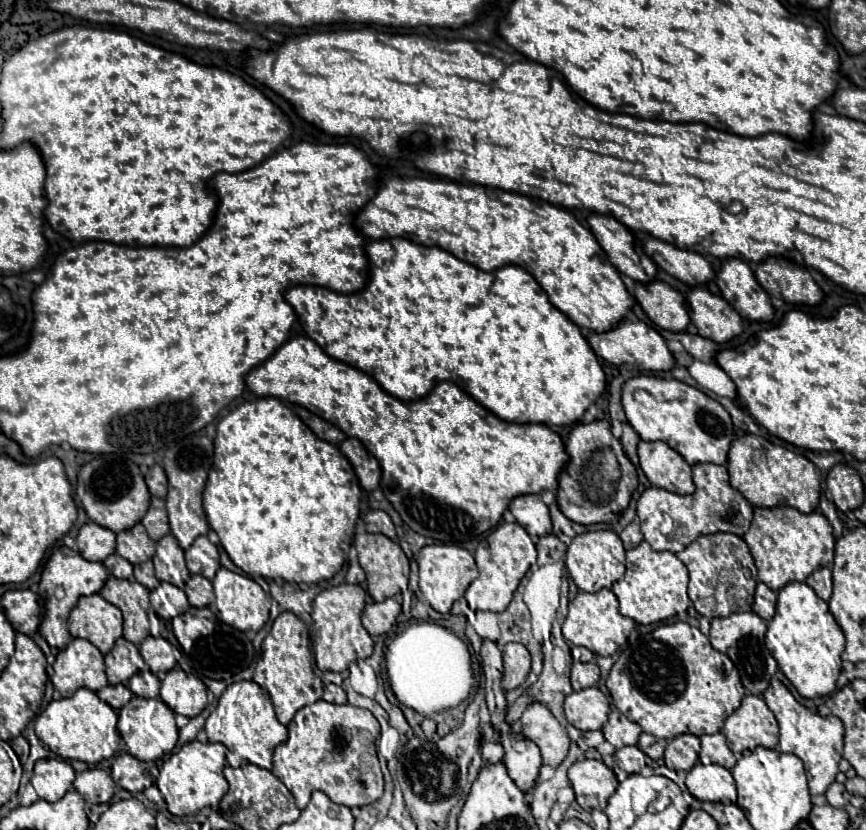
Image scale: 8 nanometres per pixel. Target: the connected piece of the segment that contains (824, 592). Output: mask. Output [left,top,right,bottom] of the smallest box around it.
[807,568,831,602]

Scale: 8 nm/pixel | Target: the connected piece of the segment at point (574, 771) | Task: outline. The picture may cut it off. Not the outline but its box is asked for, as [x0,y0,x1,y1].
[569,760,617,810]

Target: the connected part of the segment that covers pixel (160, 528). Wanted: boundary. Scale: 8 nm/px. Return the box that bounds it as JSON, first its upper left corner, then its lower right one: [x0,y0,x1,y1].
[141,498,171,542]

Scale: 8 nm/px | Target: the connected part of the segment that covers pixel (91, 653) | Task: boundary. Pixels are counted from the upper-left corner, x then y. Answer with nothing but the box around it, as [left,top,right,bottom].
[50,638,107,698]

